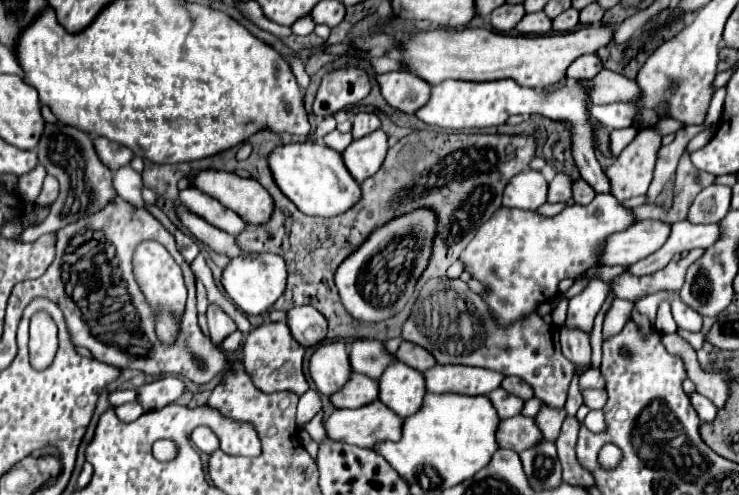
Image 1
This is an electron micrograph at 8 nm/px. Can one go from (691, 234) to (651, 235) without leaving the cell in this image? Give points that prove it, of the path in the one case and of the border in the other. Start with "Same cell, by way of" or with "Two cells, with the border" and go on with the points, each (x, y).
Two cells, with the border (628, 266), (648, 258), (652, 253), (659, 251), (660, 247), (667, 243), (668, 237), (671, 235), (672, 224)

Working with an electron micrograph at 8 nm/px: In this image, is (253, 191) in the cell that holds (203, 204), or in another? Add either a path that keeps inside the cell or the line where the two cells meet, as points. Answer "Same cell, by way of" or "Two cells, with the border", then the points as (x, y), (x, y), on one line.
Two cells, with the border (191, 186), (203, 191), (206, 195), (210, 195), (210, 197), (214, 197), (222, 205), (235, 211), (247, 224)

